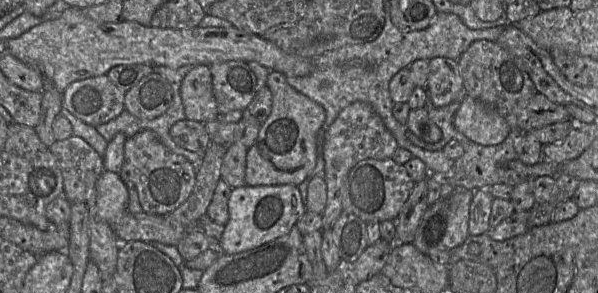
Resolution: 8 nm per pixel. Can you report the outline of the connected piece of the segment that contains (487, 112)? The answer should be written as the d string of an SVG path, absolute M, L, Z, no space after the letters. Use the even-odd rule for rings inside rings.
M469 95L460 102L453 125L467 138L484 146L500 144L511 132L507 121L494 108Z

